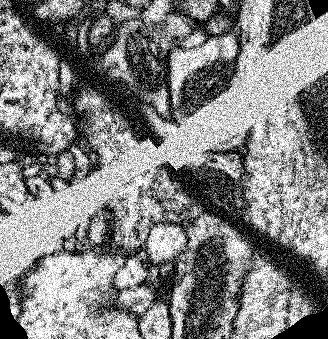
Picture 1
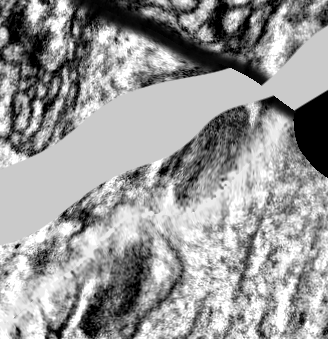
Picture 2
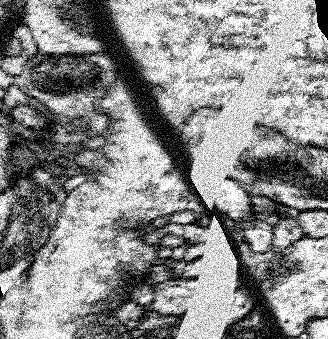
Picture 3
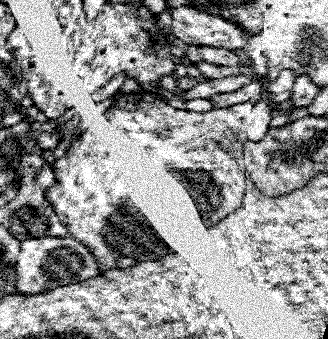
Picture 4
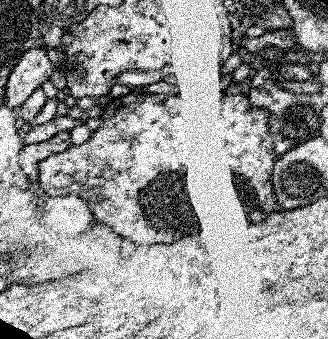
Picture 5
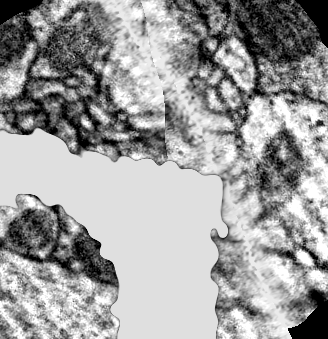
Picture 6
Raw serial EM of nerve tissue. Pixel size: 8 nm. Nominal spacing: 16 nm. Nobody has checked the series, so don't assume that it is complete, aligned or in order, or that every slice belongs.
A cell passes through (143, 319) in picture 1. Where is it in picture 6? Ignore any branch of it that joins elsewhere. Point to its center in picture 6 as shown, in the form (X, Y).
(269, 233)

